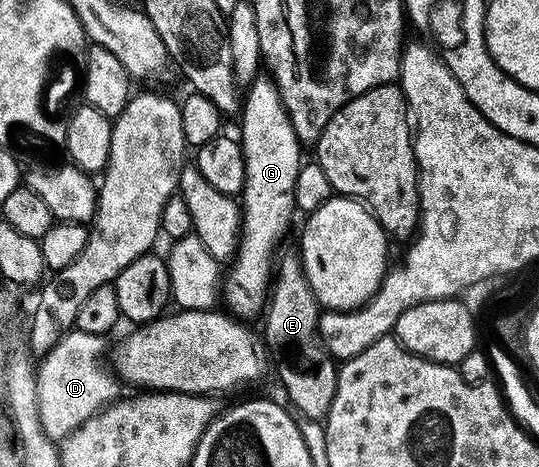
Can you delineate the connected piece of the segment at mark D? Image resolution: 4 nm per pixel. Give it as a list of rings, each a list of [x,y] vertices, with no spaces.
[[[74,330],[67,333],[40,361],[36,369],[39,418],[50,440],[61,442],[64,436],[65,439],[72,437],[73,431],[80,424],[91,419],[118,395],[118,381],[107,364],[105,369],[105,364],[101,361],[105,342],[105,336]]]

